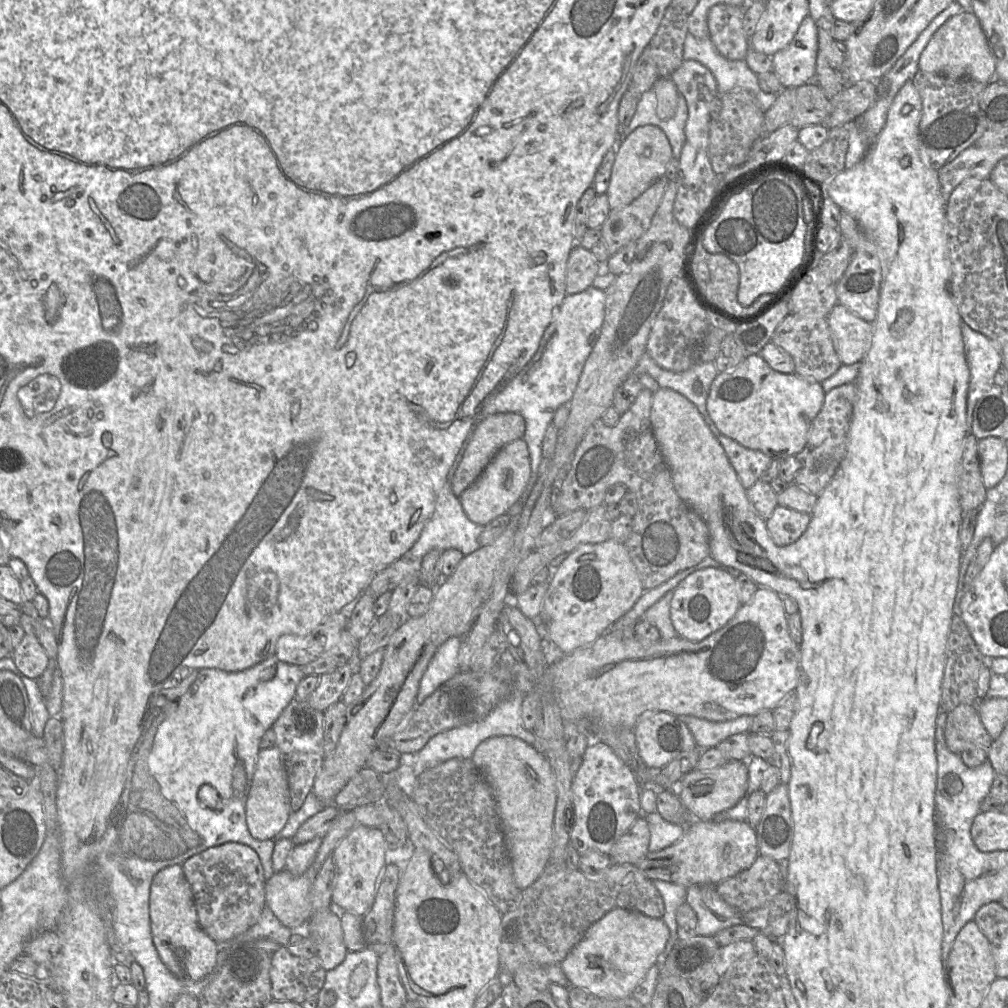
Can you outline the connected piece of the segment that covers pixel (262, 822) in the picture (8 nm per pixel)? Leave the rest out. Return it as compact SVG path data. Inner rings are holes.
M276 745L268 749L260 749L246 801L247 828L257 840L274 840L280 837L280 832L291 812L288 777L283 755Z

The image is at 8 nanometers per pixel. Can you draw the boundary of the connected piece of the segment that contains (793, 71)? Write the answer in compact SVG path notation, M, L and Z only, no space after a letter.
M807 16L793 40L772 56L772 71L783 89L796 88L814 80L818 52L818 28Z

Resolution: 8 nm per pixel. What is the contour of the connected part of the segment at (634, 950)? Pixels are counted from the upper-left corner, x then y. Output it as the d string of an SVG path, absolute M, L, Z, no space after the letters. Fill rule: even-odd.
M614 908L586 930L583 938L560 963L560 967L572 987L582 988L598 999L629 997L650 967L656 964L668 939L669 928L661 918Z

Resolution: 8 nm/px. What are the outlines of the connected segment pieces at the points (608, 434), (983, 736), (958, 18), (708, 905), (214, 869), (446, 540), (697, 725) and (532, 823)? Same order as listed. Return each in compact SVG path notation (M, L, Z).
M643 389L615 426L607 426L600 419L588 428L553 499L555 514L563 515L604 505L605 492L611 485L623 484L631 491L637 500L637 511L632 517L632 530L624 546L639 573L644 590L665 583L711 555L707 524L678 496L671 472L654 437L652 399L653 392Z
M960 704L946 714L945 743L953 753L969 747L988 750L993 739L984 727L975 705Z
M963 11L948 19L932 36L919 58L919 70L952 78L968 77L982 83L996 81L996 60L977 17Z
M715 885L688 886L686 902L696 914L697 935L714 936L720 930L734 925L747 925L759 931L768 931L769 905L751 911L739 911L719 896Z
M227 842L191 856L182 870L193 892L198 922L215 942L233 938L256 924L266 906L266 880L255 850Z
M448 479L445 485L440 490L434 513L422 529L417 541L409 552L409 557L412 560L420 562L421 559L431 550L437 549L441 552L447 549L457 549L466 556L477 549L480 546L480 535L482 533L483 526L472 522L460 503L459 498L453 493L451 479Z
M691 715L678 718L690 730L697 747L717 747L720 742L731 735L750 732L752 716L742 715L726 721L709 721Z
M513 736L482 741L471 760L493 790L514 881L523 890L538 879L551 856L557 792L550 764L543 754Z

